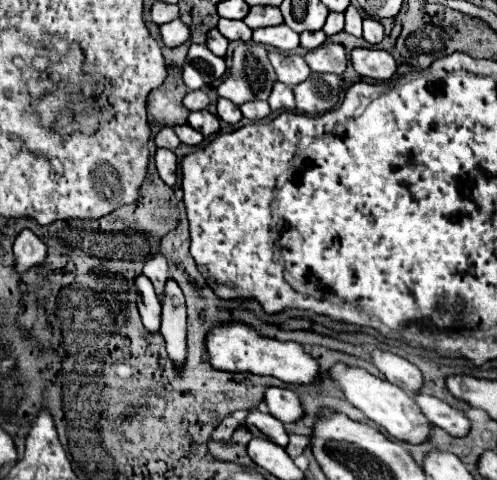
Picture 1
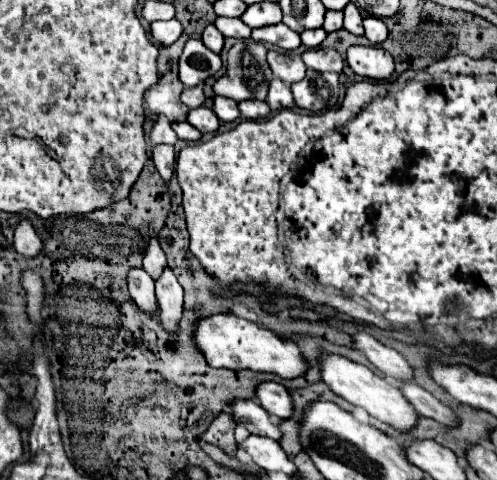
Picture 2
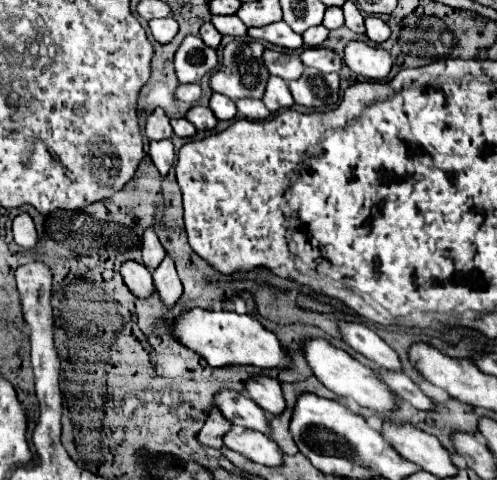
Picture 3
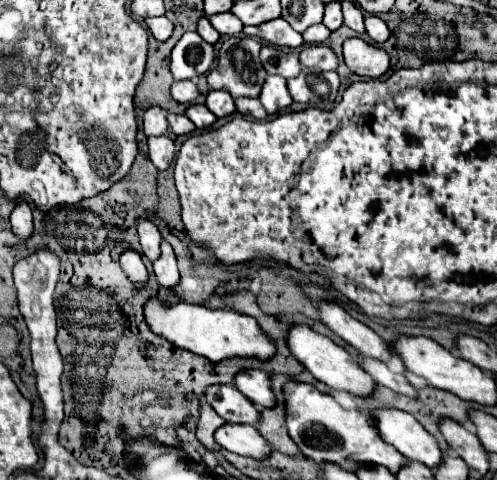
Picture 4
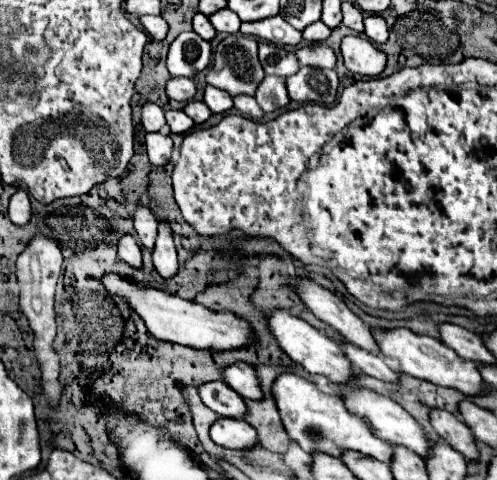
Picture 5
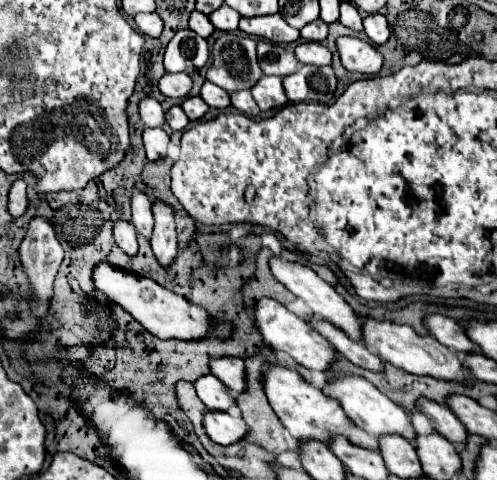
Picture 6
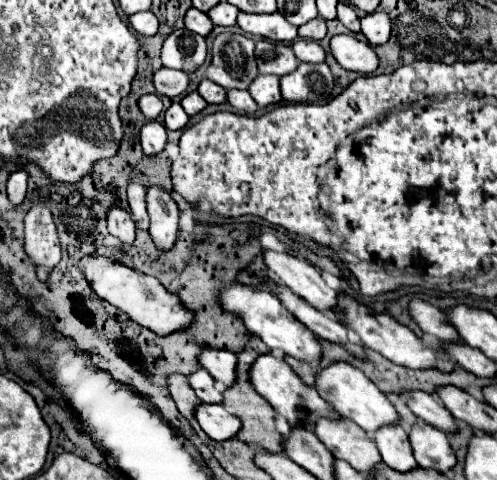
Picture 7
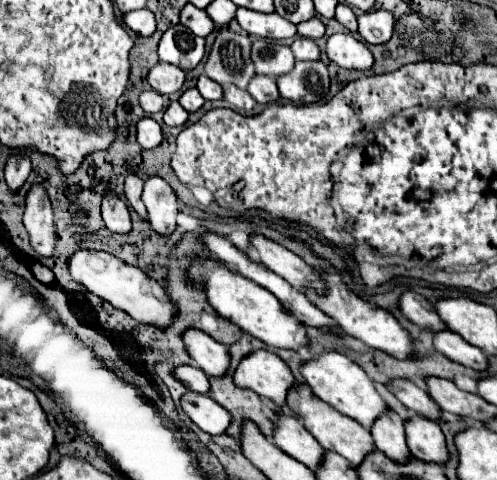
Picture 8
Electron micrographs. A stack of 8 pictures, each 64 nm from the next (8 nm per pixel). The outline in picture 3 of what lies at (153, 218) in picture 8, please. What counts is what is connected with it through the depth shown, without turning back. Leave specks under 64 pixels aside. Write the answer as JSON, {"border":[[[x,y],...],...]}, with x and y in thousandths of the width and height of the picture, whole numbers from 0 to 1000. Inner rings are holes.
{"border":[[[334,533],[330,550],[322,550],[322,558],[314,558],[314,567],[306,567],[306,575],[310,575],[314,608],[318,608],[322,625],[330,629],[330,638],[334,642],[350,642],[350,633],[366,617],[366,588],[358,583],[358,571],[354,571],[346,538]]]}

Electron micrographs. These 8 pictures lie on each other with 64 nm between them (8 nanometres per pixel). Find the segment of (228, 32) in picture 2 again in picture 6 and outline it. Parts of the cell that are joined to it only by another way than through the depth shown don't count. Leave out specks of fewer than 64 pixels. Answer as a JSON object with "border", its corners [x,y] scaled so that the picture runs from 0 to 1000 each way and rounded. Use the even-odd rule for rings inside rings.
{"border":[[[447,8],[435,25],[427,25],[423,33],[423,46],[439,58],[439,63],[451,63],[451,67],[471,67],[479,63],[479,42],[483,42],[483,29],[467,17],[459,17],[455,8]]]}

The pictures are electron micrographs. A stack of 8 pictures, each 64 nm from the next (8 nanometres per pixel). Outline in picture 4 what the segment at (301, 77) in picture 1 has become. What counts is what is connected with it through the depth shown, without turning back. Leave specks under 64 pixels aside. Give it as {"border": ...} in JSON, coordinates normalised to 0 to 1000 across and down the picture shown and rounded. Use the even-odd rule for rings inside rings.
{"border":[[[527,96],[523,125],[527,125],[527,138],[535,142],[539,154],[559,154],[575,167],[596,163],[608,146],[596,104],[559,104],[547,96]]]}

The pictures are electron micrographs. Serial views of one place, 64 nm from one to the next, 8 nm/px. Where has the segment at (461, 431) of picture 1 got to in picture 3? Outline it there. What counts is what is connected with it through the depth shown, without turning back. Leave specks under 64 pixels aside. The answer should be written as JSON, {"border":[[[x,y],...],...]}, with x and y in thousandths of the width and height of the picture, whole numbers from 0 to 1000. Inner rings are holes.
{"border":[[[765,771],[765,792],[777,796],[809,833],[825,838],[833,850],[853,854],[853,858],[869,858],[877,854],[877,842],[869,829],[861,829],[813,775],[773,775]]]}

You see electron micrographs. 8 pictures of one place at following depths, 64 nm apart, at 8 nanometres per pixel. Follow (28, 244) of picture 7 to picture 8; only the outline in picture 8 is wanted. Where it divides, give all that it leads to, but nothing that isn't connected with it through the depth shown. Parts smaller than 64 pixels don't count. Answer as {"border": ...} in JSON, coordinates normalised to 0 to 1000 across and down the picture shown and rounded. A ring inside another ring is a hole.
{"border":[[[64,392],[56,400],[48,471],[60,492],[60,508],[68,525],[85,538],[105,538],[113,508],[113,479],[109,479],[101,417],[89,392]]]}

